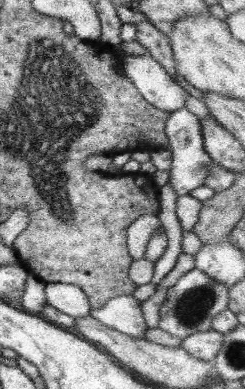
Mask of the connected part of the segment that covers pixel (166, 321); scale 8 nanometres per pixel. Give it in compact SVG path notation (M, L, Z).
M195 268L183 274L179 281L167 292L165 301L159 309L159 329L182 340L211 329L213 318L228 309L229 287L207 277L203 271Z

